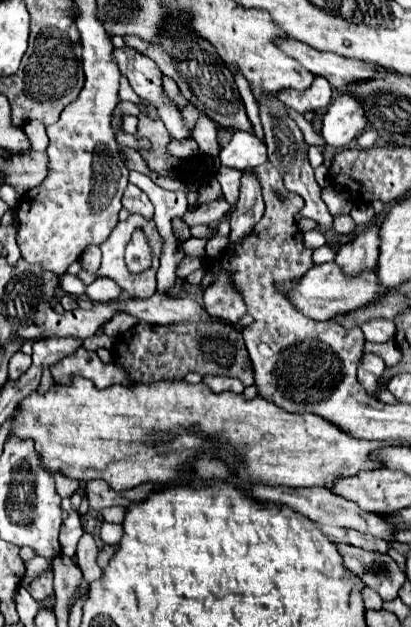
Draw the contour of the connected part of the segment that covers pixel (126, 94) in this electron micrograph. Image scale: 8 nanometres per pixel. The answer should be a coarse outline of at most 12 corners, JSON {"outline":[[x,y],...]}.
{"outline":[[120,78],[119,98],[122,101],[133,101],[141,111],[137,95],[133,93],[129,81]]}

